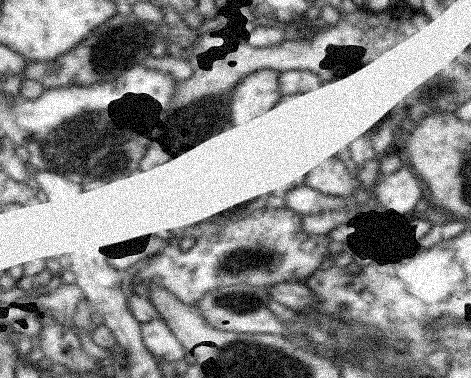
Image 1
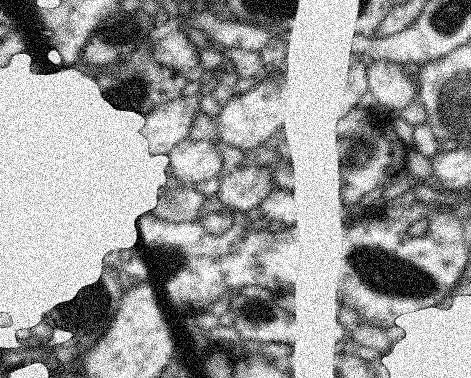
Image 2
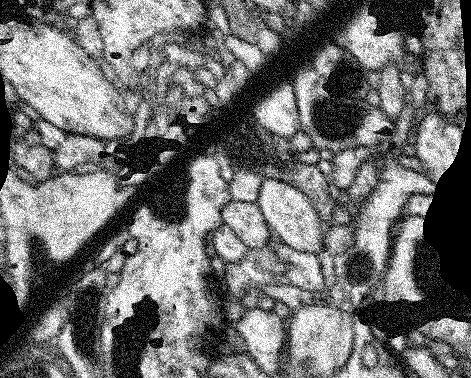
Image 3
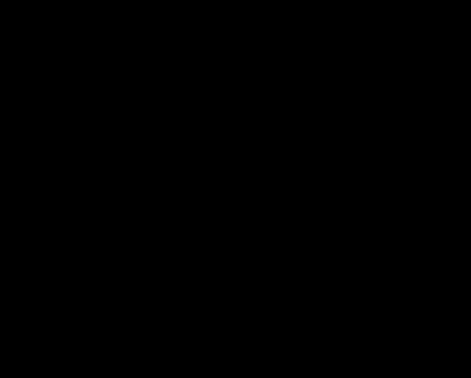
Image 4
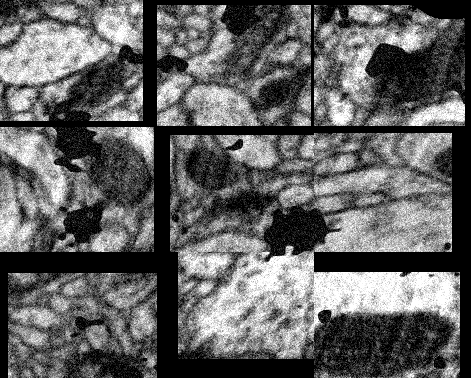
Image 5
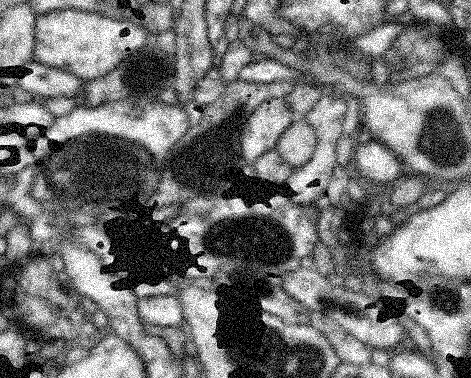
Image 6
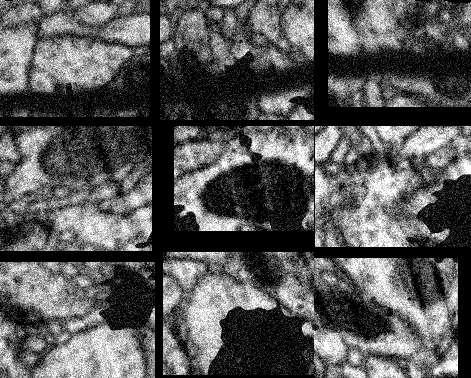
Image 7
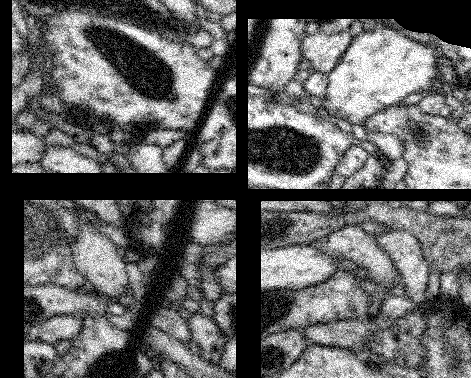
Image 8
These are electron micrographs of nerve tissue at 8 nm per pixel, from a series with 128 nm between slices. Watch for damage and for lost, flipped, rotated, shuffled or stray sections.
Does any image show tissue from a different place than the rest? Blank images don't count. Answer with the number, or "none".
none

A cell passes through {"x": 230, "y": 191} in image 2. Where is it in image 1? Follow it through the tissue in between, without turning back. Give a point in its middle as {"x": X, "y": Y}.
{"x": 331, "y": 177}

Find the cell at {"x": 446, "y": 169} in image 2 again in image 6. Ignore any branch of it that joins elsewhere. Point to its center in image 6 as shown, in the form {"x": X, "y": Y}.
{"x": 377, "y": 164}

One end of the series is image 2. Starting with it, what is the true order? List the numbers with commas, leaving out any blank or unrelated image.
2, 8, 3, 7, 6, 1, 5

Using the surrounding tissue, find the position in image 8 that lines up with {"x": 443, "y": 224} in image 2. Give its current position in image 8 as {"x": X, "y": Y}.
{"x": 72, "y": 95}

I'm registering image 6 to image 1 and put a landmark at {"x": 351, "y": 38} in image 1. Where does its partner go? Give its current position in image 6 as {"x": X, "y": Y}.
{"x": 359, "y": 52}

